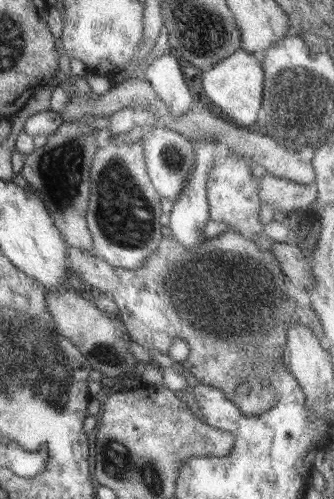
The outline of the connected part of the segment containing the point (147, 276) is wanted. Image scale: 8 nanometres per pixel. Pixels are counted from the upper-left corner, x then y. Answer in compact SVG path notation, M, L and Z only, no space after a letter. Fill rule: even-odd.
M228 230L216 237L205 238L201 245L185 249L173 237L163 237L155 253L146 259L139 269L129 270L116 268L94 254L77 248L69 248L69 266L79 274L85 283L92 285L98 294L107 294L117 304L122 316L121 322L129 334L129 339L135 341L145 350L160 350L167 354L173 339L185 339L191 349L189 359L178 363L177 367L184 372L193 373L199 383L219 389L231 402L237 404L244 414L257 415L265 412L276 402L276 396L266 386L260 383L252 363L263 353L269 353L278 363L283 361L286 348L287 323L299 322L313 331L316 323L315 311L311 305L301 305L296 299L287 297L287 280L285 273L279 269L275 255L270 253L269 243L261 242L258 247L252 236L239 230ZM255 281L255 299L251 307L251 285ZM247 383L249 393L237 395L235 389Z

